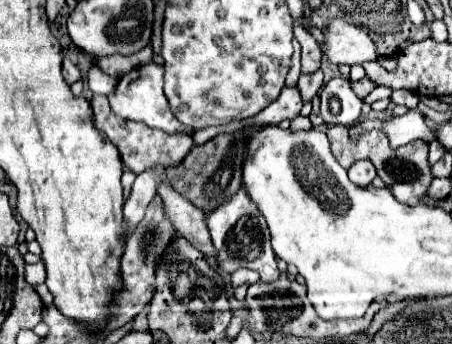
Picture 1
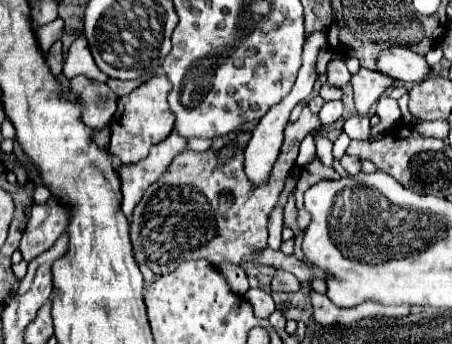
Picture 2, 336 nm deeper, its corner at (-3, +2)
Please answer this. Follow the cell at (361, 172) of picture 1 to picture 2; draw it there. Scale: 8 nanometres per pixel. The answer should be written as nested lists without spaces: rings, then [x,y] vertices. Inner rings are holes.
[[[345,154],[343,158],[341,158],[341,166],[347,170],[347,174],[351,174],[351,172],[361,172],[361,160],[359,160],[359,156],[349,156],[349,154]]]

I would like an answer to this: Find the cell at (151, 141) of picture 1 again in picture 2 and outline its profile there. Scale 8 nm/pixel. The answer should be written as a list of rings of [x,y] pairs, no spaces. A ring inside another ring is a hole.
[[[157,74],[149,82],[135,88],[131,94],[119,98],[117,112],[113,114],[113,118],[109,122],[109,128],[111,128],[109,148],[121,164],[135,164],[135,162],[143,160],[143,156],[147,156],[151,146],[159,144],[161,140],[165,140],[171,134],[175,116],[167,102],[169,92],[171,92],[171,84],[167,80],[167,76]]]

